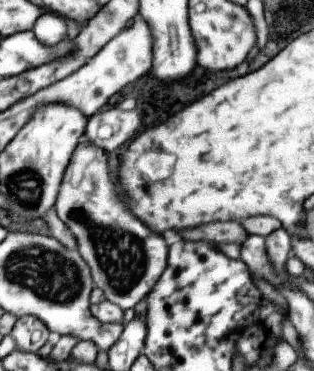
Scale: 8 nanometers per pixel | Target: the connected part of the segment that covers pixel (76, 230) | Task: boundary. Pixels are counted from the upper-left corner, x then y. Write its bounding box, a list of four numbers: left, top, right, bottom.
[53,140,168,311]

